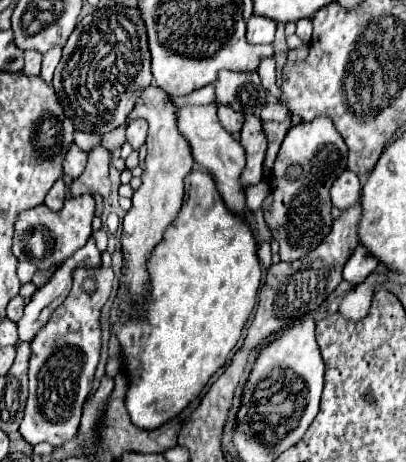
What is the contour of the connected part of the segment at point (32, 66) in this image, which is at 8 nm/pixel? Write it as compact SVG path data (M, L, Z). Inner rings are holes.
M25 52L25 74L33 76L41 72L41 62L43 62L43 54L41 52Z

